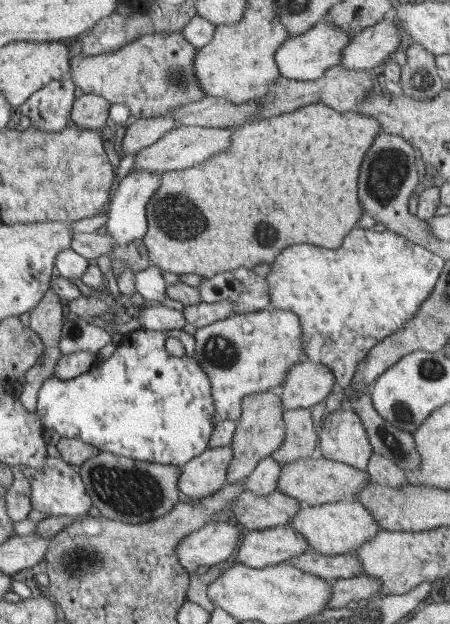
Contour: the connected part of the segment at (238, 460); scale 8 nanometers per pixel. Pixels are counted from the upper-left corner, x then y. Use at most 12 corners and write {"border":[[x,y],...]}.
{"border":[[276,390],[243,398],[227,483],[245,481],[287,436]]}

